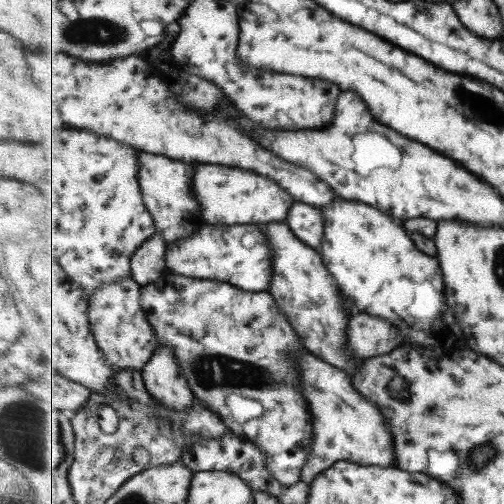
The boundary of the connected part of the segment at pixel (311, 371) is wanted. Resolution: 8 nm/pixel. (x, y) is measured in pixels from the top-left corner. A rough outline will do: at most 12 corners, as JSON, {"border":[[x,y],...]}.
{"border":[[293,361],[315,429],[301,480],[398,461],[390,422],[352,375]]}

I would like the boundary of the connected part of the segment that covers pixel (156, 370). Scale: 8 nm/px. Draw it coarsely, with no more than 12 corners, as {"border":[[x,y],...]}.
{"border":[[157,347],[142,375],[153,400],[181,412],[196,396],[175,351]]}

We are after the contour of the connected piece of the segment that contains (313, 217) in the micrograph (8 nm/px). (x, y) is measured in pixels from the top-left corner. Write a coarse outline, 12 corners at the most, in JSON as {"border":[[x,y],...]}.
{"border":[[297,201],[286,224],[305,244],[321,249],[325,216]]}

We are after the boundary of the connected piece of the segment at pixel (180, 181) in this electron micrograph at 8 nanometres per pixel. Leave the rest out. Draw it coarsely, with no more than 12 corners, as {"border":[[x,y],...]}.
{"border":[[140,152],[139,184],[167,245],[207,224],[195,164]]}

